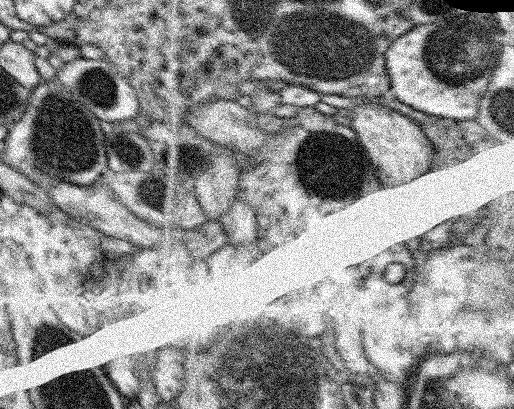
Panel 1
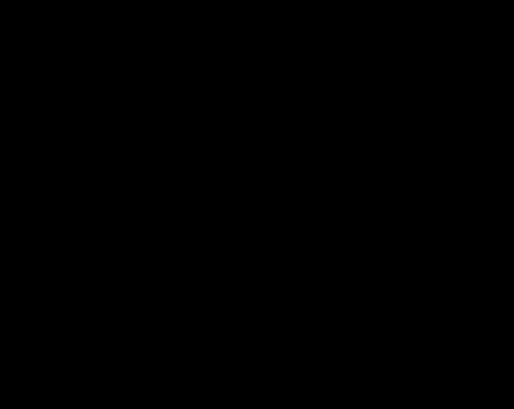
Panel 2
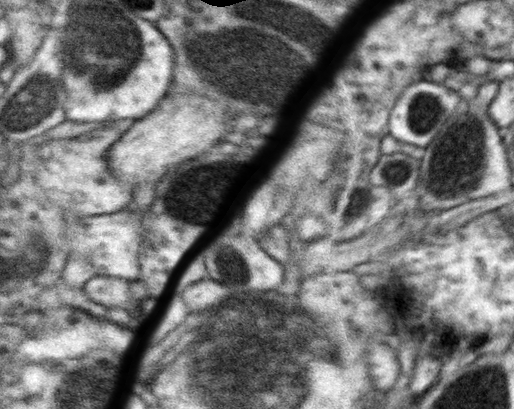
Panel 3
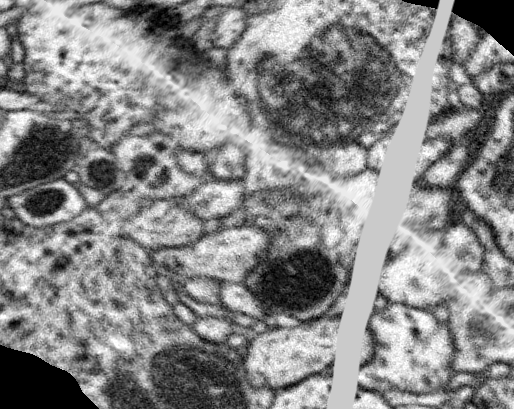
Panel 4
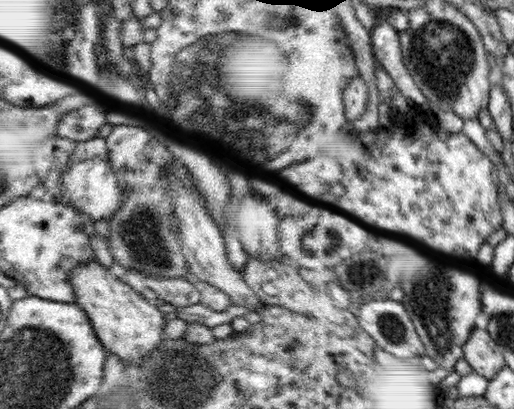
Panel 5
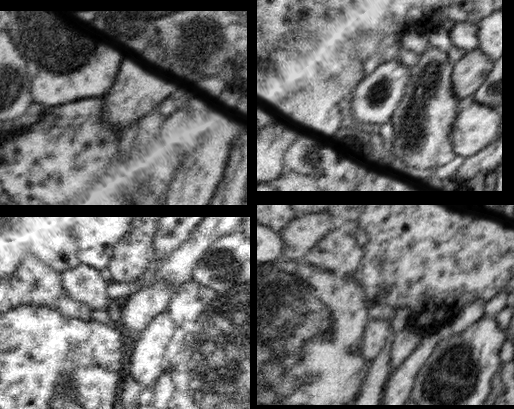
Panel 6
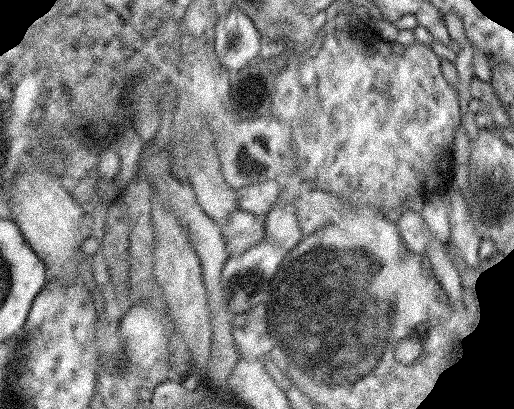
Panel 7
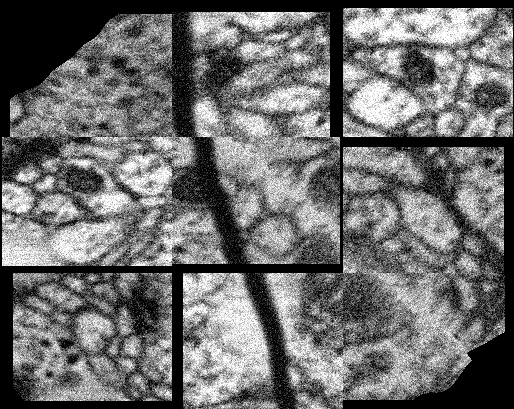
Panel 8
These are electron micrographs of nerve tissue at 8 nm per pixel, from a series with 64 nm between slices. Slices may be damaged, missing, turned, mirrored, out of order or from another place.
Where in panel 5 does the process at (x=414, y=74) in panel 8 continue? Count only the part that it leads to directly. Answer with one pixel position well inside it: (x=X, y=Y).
(x=47, y=158)

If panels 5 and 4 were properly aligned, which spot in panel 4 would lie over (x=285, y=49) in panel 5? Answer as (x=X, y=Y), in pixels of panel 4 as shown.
(x=321, y=23)

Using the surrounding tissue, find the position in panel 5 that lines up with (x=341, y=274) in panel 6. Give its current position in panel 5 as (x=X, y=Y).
(x=315, y=160)

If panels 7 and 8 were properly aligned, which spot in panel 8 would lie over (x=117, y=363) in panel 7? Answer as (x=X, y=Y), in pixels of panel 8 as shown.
(x=418, y=71)

